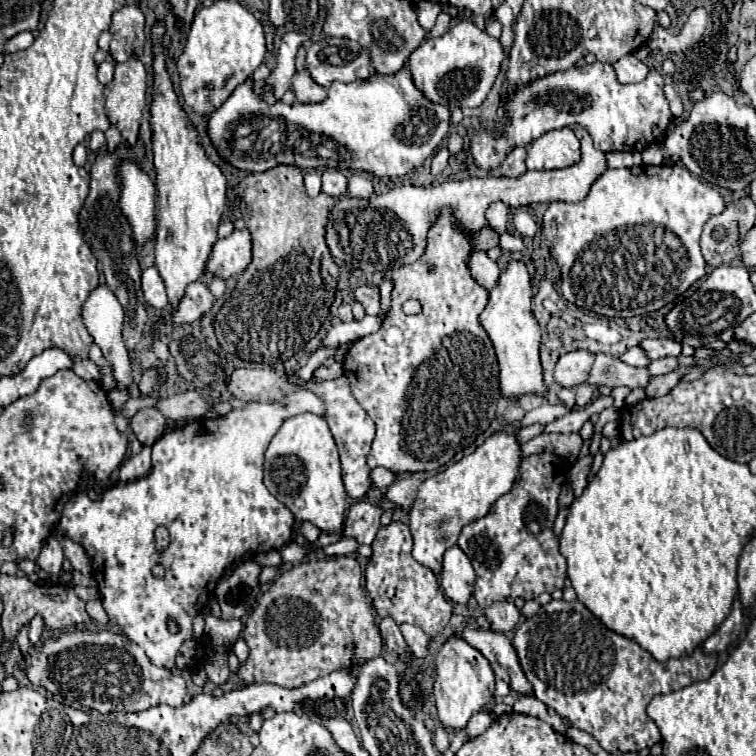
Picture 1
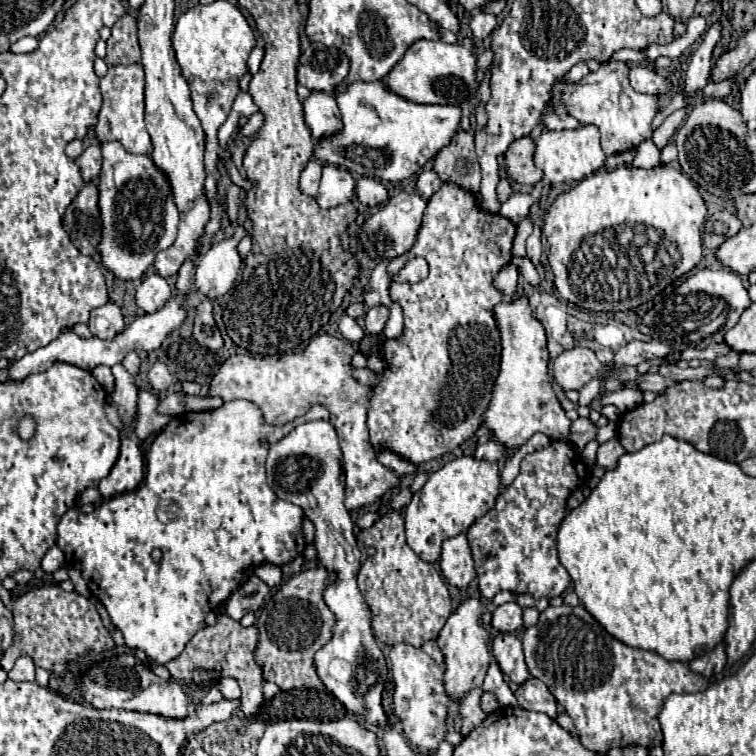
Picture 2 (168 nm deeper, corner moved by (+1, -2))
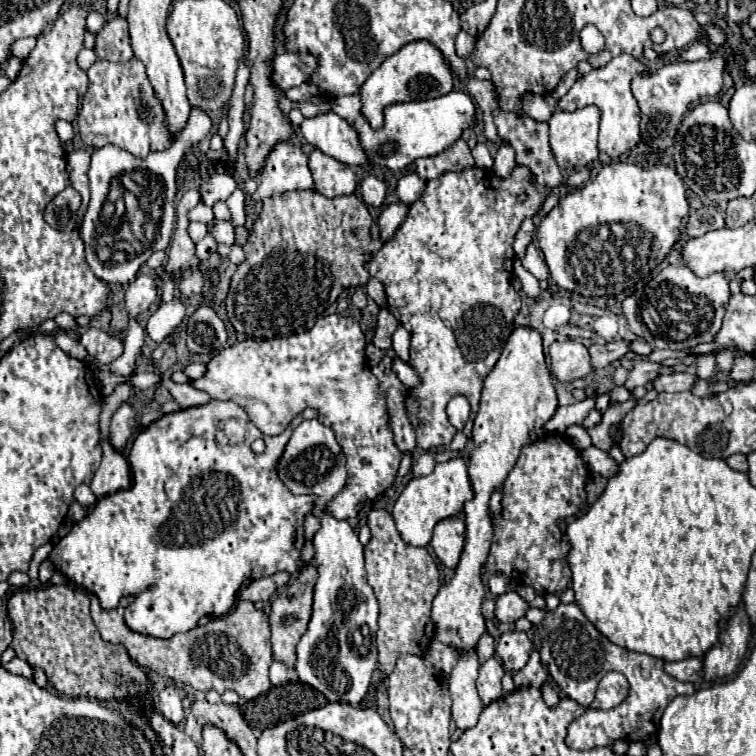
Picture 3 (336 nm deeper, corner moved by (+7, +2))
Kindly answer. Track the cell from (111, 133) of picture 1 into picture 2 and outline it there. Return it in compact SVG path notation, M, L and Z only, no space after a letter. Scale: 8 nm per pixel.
M102 142L102 172L98 178L98 190L100 190L100 212L102 212L102 242L100 242L100 258L102 266L106 266L114 276L122 280L138 280L148 270L148 266L154 262L154 256L160 250L166 250L172 246L176 232L178 232L178 210L172 202L172 190L166 180L166 176L154 166L150 156L138 156L130 154L118 144Z

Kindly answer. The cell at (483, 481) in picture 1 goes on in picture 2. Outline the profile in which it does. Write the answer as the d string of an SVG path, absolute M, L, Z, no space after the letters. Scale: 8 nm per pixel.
M474 456L454 458L444 464L438 472L430 474L420 492L416 492L404 510L406 540L416 556L424 562L438 562L442 542L466 532L474 520L494 508L500 496L500 472L498 462L476 460Z

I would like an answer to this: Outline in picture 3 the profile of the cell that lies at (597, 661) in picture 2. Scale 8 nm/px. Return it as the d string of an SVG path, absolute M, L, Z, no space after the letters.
M560 604L556 610L548 612L546 618L534 628L532 644L538 646L542 654L542 664L554 678L564 696L570 696L578 704L590 704L594 700L600 678L608 670L622 670L630 682L630 694L620 708L612 710L592 710L588 708L580 718L568 726L566 744L572 750L590 750L596 746L610 746L616 740L648 740L658 732L660 716L674 696L690 696L694 686L690 682L678 682L664 672L664 662L660 658L630 652L612 644L604 638L592 622L582 614L576 604Z

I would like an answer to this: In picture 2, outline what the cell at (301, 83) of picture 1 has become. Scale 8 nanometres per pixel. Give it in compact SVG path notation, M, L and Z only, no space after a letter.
M310 92L310 96L304 100L304 114L314 138L330 136L340 130L340 112L334 94Z

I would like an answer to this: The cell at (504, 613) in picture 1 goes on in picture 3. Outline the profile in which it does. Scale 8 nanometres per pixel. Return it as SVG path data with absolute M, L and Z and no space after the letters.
M514 590L496 598L496 618L500 622L516 622L528 612L528 608L530 604L524 598L520 598Z

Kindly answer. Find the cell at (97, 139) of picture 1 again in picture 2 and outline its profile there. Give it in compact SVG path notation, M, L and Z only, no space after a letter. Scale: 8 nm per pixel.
M90 144L76 160L76 164L82 170L82 178L86 182L90 182L92 178L96 178L100 174L100 166L102 166L102 154L100 154L100 144Z

